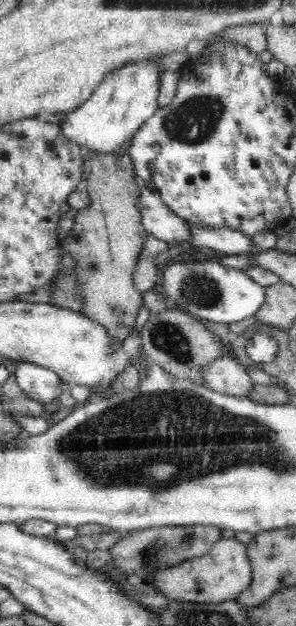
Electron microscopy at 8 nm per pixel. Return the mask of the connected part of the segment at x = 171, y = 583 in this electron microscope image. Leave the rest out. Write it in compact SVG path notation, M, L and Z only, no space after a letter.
M235 538L220 539L202 555L202 557L188 559L176 567L158 569L150 577L142 577L146 583L152 584L160 595L166 599L180 603L223 603L236 600L252 582L251 566L246 544Z

